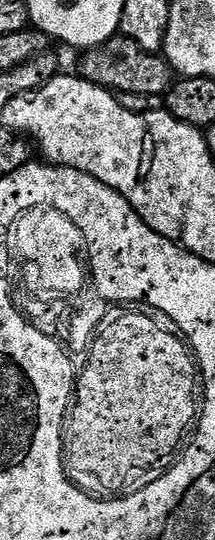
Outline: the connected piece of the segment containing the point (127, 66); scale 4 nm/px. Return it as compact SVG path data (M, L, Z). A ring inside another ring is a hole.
M123 36L112 38L83 53L79 75L104 89L136 96L165 95L174 82L174 72L159 53L142 49L136 41Z

